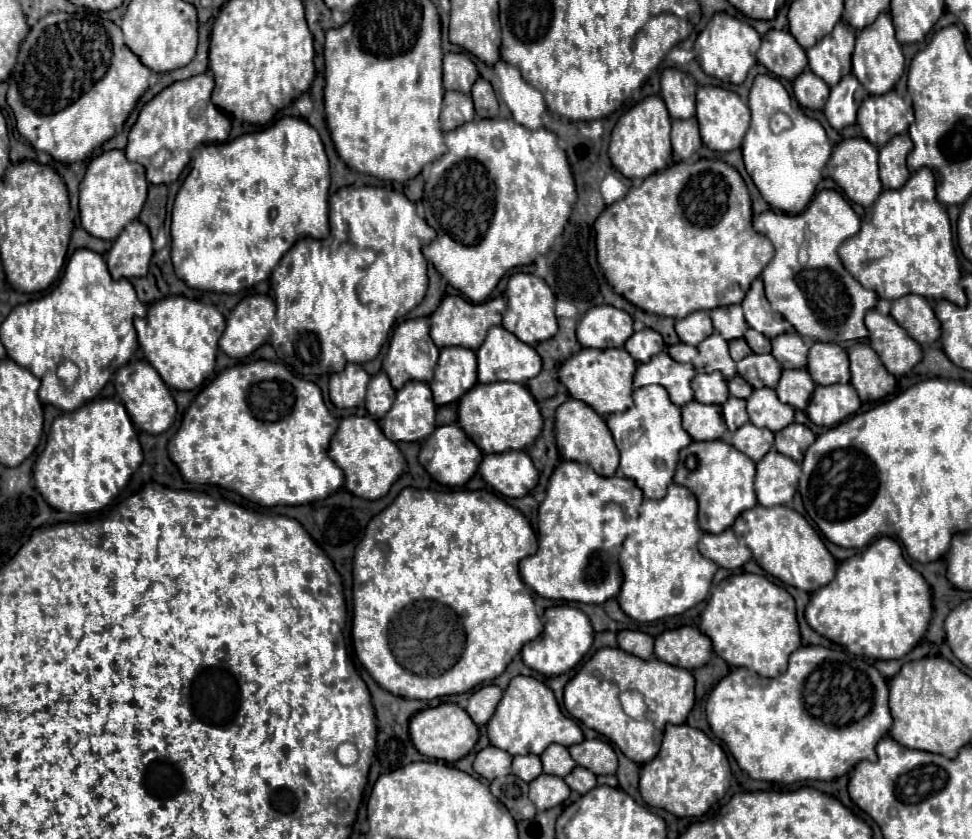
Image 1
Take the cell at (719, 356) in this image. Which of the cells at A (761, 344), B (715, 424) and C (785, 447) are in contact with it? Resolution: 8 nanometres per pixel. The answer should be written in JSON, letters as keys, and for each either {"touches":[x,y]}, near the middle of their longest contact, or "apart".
{"A":"apart","B":"apart","C":"apart"}

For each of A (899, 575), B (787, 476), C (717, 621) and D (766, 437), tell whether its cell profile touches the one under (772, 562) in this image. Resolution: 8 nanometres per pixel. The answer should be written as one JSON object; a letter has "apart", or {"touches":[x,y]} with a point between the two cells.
{"A":{"touches":[829,581]},"B":{"touches":[772,505]},"C":{"touches":[776,580]},"D":"apart"}

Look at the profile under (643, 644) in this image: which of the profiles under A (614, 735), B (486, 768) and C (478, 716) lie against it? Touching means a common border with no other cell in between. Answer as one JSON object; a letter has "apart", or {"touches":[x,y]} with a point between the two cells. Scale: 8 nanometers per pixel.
{"A":{"touches":[634,654]},"B":"apart","C":"apart"}

